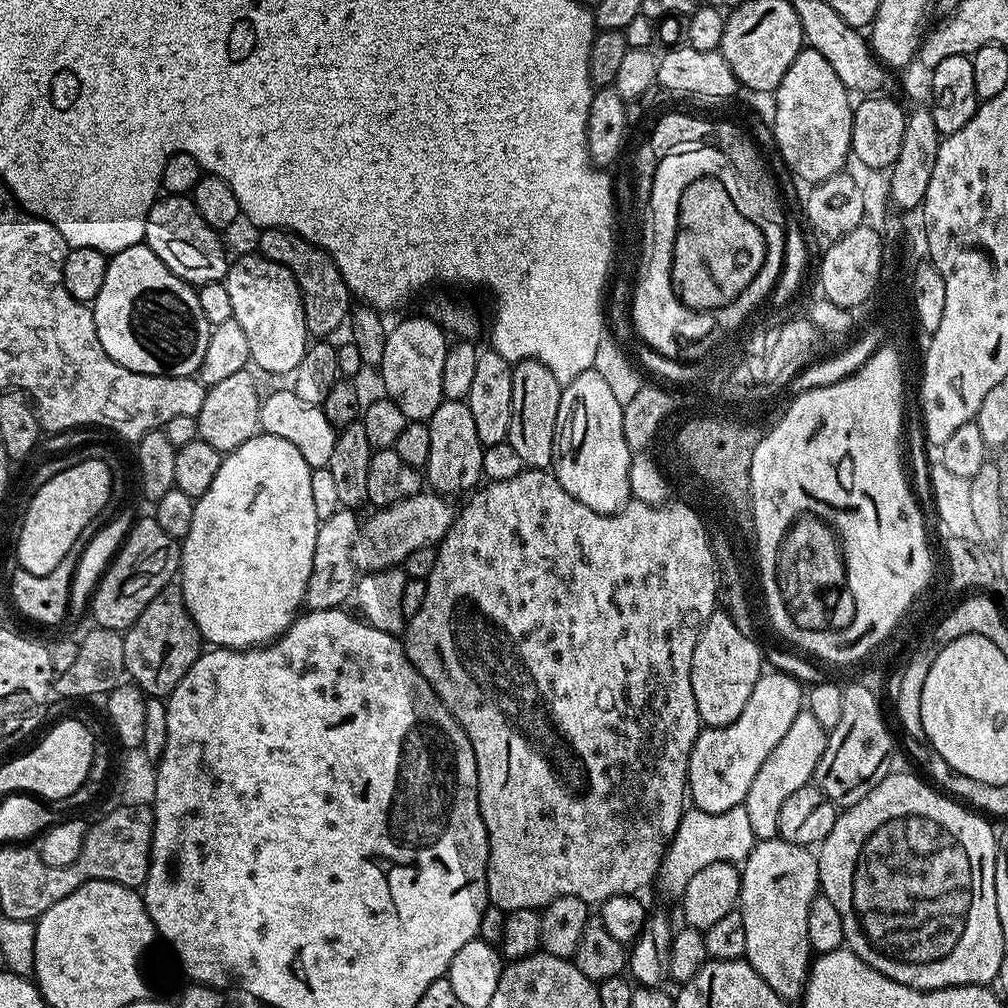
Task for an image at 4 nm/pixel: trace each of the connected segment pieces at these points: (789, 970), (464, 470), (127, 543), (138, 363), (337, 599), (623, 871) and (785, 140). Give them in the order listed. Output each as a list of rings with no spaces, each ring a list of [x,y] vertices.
[[[779,838],[771,840],[761,840],[752,847],[750,853],[742,862],[742,871],[740,873],[740,903],[738,910],[742,914],[742,922],[746,925],[746,950],[744,951],[744,960],[760,975],[762,982],[766,982],[766,986],[770,986],[770,990],[774,990],[774,994],[778,994],[782,999],[795,1002],[803,997],[804,989],[808,982],[808,973],[810,971],[810,957],[813,955],[812,944],[808,941],[808,918],[810,916],[810,906],[812,900],[818,895],[820,886],[820,875],[818,874],[818,866],[816,865],[816,856],[813,855],[805,845],[791,844]]]
[[[441,400],[438,410],[426,421],[430,430],[430,458],[426,465],[426,484],[431,491],[452,498],[455,492],[468,494],[481,483],[484,445],[474,427],[474,414],[462,400]]]
[[[148,514],[135,521],[130,528],[121,546],[117,549],[115,556],[109,562],[104,575],[101,576],[99,584],[96,585],[95,592],[90,599],[90,616],[92,614],[95,627],[109,628],[118,633],[123,633],[150,606],[150,598],[158,594],[163,588],[169,587],[173,583],[174,577],[180,571],[180,550],[181,545],[162,526],[158,526],[155,515]]]
[[[138,242],[111,253],[106,282],[102,282],[102,290],[98,290],[91,309],[98,342],[102,342],[102,350],[106,350],[118,366],[126,366],[126,370],[147,376],[196,376],[199,373],[212,325],[206,322],[206,314],[202,314],[196,288],[175,276],[147,244]]]
[[[339,508],[330,518],[320,521],[318,539],[314,541],[314,566],[310,566],[310,582],[304,595],[303,607],[309,612],[344,608],[353,599],[358,569],[352,560],[352,544],[360,530],[361,521],[351,508]]]
[[[528,468],[520,471],[514,478],[485,483],[479,490],[473,491],[467,500],[468,505],[461,512],[459,509],[455,513],[450,530],[436,548],[434,570],[430,570],[427,579],[426,598],[422,602],[418,614],[414,614],[407,621],[402,632],[402,643],[412,665],[419,670],[422,678],[426,678],[426,682],[430,682],[430,686],[436,691],[437,698],[448,707],[452,717],[460,723],[474,750],[478,770],[478,802],[482,822],[486,826],[488,835],[488,903],[491,907],[500,908],[507,914],[523,908],[543,909],[544,905],[559,896],[582,898],[589,906],[599,906],[615,896],[636,896],[651,880],[653,883],[657,879],[660,863],[664,860],[664,853],[667,852],[668,845],[672,843],[674,834],[682,822],[686,811],[686,797],[689,795],[688,763],[694,742],[700,737],[702,731],[698,702],[694,702],[694,686],[690,686],[690,666],[694,658],[694,646],[698,642],[706,622],[718,608],[716,599],[718,556],[711,550],[711,542],[707,536],[707,528],[703,524],[703,518],[691,506],[683,502],[643,504],[640,500],[632,500],[625,504],[619,512],[598,514],[594,510],[590,510],[590,506],[582,506],[582,502],[578,502],[578,498],[571,496],[560,485],[555,474],[543,468]]]
[[[807,46],[800,49],[800,53],[794,58],[790,70],[782,78],[782,82],[776,87],[774,93],[776,99],[776,113],[770,116],[774,138],[777,144],[779,158],[784,159],[784,164],[800,180],[809,180],[809,185],[819,184],[832,175],[838,175],[845,171],[844,163],[850,160],[852,151],[852,110],[853,97],[846,86],[842,86],[838,74],[830,67],[830,62],[818,54],[818,50]]]

